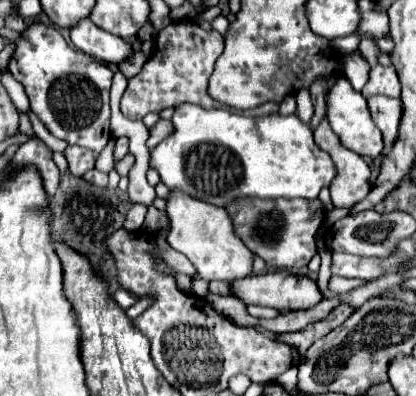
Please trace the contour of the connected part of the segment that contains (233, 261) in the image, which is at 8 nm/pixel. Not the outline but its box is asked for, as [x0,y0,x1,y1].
[166,190,254,282]

